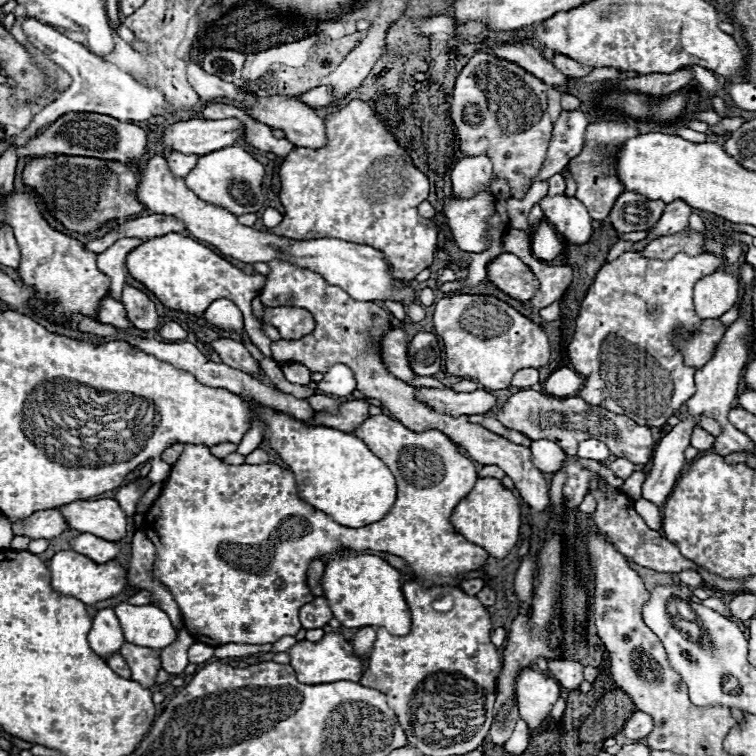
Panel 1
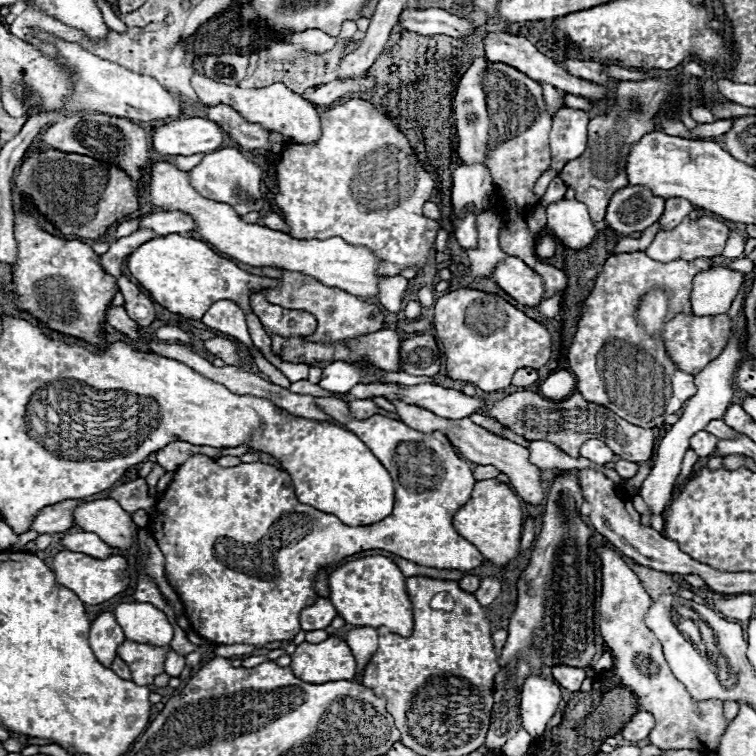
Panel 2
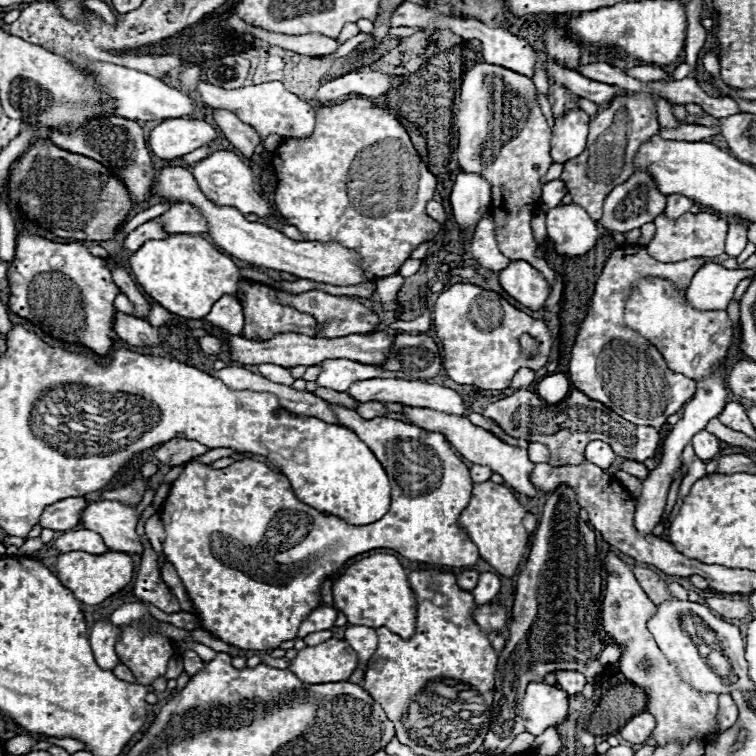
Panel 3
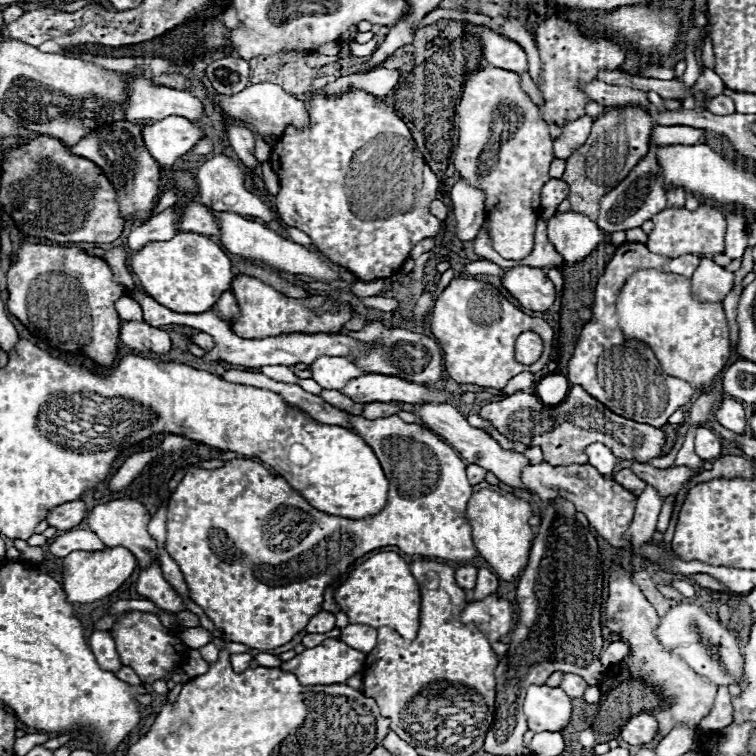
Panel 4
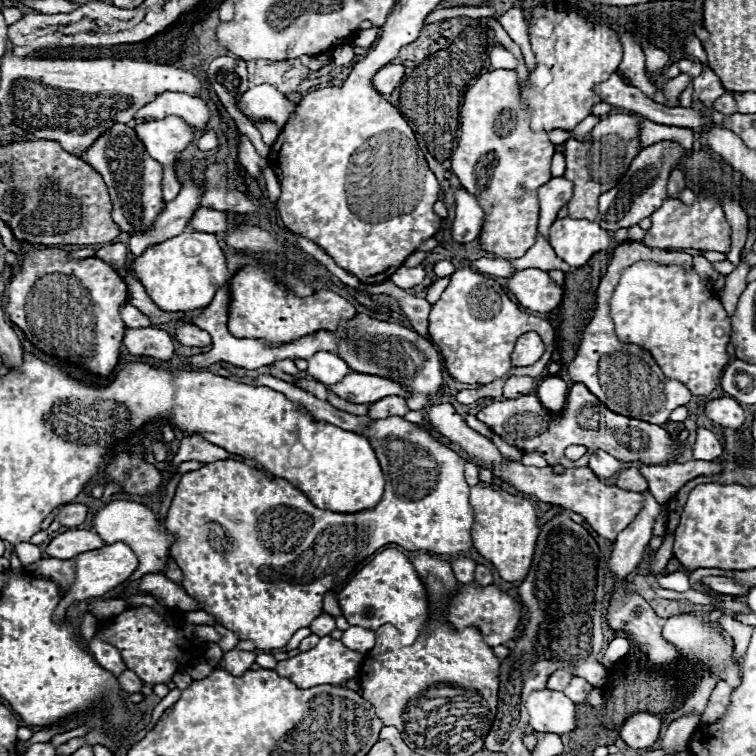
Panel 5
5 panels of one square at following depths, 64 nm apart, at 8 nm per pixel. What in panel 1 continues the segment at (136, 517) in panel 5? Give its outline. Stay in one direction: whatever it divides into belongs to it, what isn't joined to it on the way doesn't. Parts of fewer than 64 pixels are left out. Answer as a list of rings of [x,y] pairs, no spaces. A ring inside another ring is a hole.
[[[74,500],[58,510],[70,530],[90,532],[112,542],[126,538],[126,514],[116,500]]]

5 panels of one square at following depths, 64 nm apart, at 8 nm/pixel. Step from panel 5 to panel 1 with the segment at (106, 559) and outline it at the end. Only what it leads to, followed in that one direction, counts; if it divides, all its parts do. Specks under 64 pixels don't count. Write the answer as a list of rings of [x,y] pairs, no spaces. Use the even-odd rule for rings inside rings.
[[[60,550],[50,560],[50,572],[52,572],[52,590],[62,596],[74,596],[82,600],[84,604],[96,604],[100,600],[108,600],[116,594],[120,594],[126,586],[126,568],[122,568],[116,560],[108,564],[96,564],[84,554],[78,554],[74,550]]]

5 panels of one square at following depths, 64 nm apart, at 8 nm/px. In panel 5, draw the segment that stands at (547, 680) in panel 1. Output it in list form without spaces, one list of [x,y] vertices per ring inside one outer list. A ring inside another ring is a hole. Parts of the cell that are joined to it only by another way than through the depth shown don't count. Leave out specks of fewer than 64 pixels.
[[[560,690],[530,692],[526,700],[530,726],[536,732],[566,734],[574,730],[574,702]]]

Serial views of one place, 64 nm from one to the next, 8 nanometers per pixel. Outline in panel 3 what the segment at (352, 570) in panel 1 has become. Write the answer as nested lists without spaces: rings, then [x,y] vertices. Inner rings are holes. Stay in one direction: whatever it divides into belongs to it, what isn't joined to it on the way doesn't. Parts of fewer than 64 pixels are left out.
[[[374,554],[348,566],[340,576],[334,578],[334,606],[354,626],[380,628],[386,626],[390,632],[402,638],[412,638],[416,624],[416,598],[408,584],[408,574],[400,560],[390,554]]]

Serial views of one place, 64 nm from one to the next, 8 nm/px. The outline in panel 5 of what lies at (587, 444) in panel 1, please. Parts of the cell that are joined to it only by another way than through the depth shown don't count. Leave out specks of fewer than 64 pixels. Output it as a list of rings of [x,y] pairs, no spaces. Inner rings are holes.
[[[596,450],[596,452],[592,452],[592,456],[590,456],[590,462],[588,462],[588,466],[594,470],[594,474],[598,476],[598,478],[612,478],[618,470],[620,470],[620,462],[614,458],[614,456],[610,456],[608,452],[602,452],[602,450]]]

